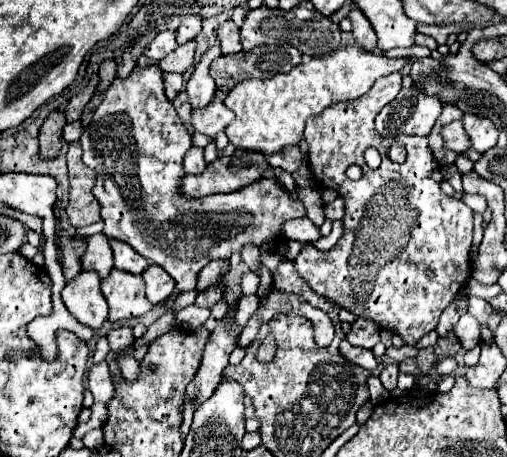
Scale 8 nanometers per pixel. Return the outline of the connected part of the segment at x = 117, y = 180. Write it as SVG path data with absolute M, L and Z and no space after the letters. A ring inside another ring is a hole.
M156 64L146 68L134 68L134 72L124 80L116 78L106 90L104 102L96 108L92 122L84 128L80 136L80 146L84 150L82 160L98 176L94 196L102 206L102 220L106 222L102 232L108 238L130 244L140 256L146 256L150 262L162 266L176 280L176 292L196 288L198 272L214 258L230 260L230 254L242 252L248 244L260 248L278 242L280 236L284 236L282 224L302 216L300 200L292 198L292 194L284 190L278 180L272 178L256 180L254 184L248 184L246 188L230 194L182 198L178 192L178 184L182 178L186 144L192 144L192 134L186 130L174 106L166 100L162 70Z

